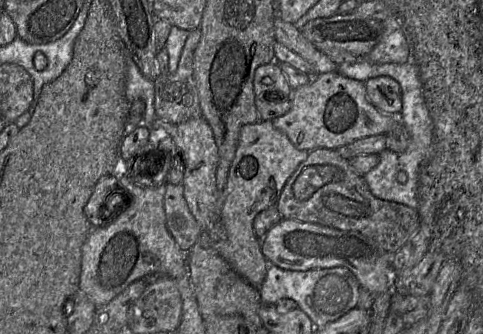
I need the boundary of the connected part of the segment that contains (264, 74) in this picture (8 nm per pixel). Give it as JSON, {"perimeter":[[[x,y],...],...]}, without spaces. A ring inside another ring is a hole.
{"perimeter":[[[277,62],[264,64],[256,69],[253,88],[255,102],[258,97],[266,97],[266,99],[280,97],[280,100],[291,99],[293,92],[288,83],[287,77]]]}

